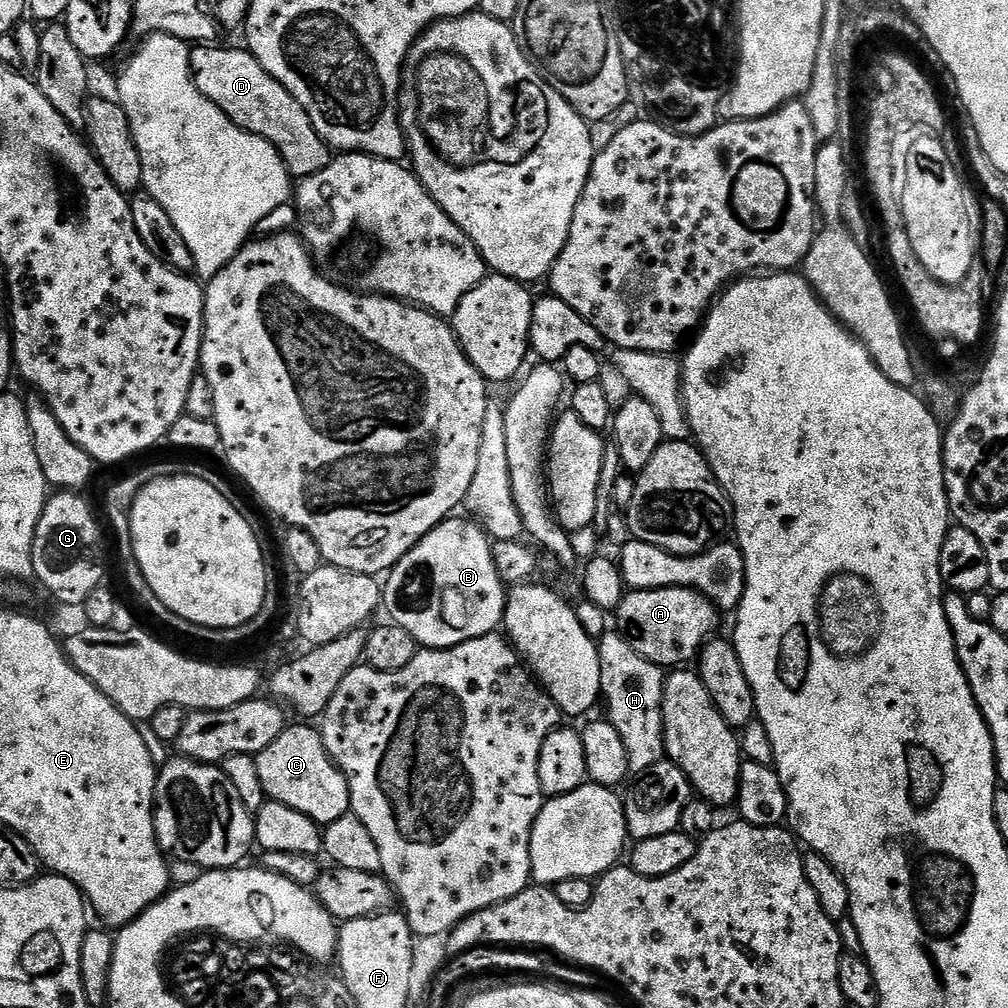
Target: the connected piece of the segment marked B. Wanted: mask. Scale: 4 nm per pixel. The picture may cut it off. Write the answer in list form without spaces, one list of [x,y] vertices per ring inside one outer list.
[[[449,518],[443,520],[434,530],[430,530],[415,546],[401,558],[396,565],[387,573],[386,579],[382,584],[382,608],[388,611],[387,619],[393,624],[402,626],[402,630],[410,630],[410,634],[414,634],[417,645],[424,648],[453,648],[462,642],[470,642],[474,638],[482,638],[483,636],[491,636],[501,627],[504,618],[504,606],[506,603],[506,585],[501,580],[496,563],[494,562],[494,554],[492,553],[493,541],[487,532],[480,527],[479,524],[471,519],[456,520],[457,518]]]

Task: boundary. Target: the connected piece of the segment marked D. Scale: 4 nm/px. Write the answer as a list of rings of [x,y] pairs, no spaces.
[[[196,46],[191,49],[192,78],[198,90],[218,110],[222,110],[242,130],[253,132],[270,142],[280,152],[284,165],[293,177],[303,178],[321,172],[328,165],[330,146],[314,130],[306,110],[266,69],[252,53],[240,48]]]

